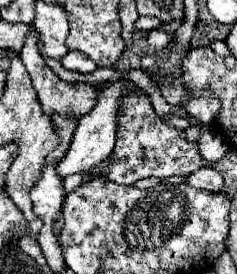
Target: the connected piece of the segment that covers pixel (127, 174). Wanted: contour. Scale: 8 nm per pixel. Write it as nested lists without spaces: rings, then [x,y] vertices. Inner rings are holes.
[[[145,93],[125,97],[119,113],[119,131],[113,155],[117,163],[107,169],[105,177],[121,185],[129,185],[145,177],[191,175],[203,167],[203,157],[199,153],[197,141],[187,141],[181,129],[175,129],[173,125],[167,125],[161,117],[157,117]]]

